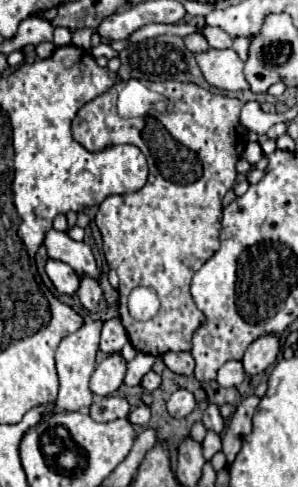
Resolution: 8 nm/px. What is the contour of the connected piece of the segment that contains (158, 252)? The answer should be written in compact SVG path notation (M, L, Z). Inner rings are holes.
M120 81L120 83L116 83L112 89L108 89L104 95L96 97L96 99L92 99L88 105L84 105L84 107L78 111L76 119L72 121L72 135L74 135L74 139L76 139L82 147L86 147L88 151L102 151L102 149L108 149L108 147L112 145L112 141L126 141L126 143L130 143L130 145L136 145L136 147L146 155L148 165L150 165L150 175L148 175L146 185L144 185L140 191L128 193L128 195L110 195L110 197L106 197L106 199L100 203L98 211L96 211L96 225L98 225L98 229L100 229L100 233L102 233L102 239L104 239L104 255L106 255L106 261L108 261L108 265L110 265L112 269L116 269L116 273L118 273L118 277L120 277L120 285L118 285L118 291L120 291L120 321L122 321L122 325L124 325L124 329L126 329L126 333L128 333L130 343L132 343L136 349L140 349L142 353L150 353L150 355L162 355L162 353L166 353L166 351L190 351L190 349L192 349L192 335L194 335L194 331L204 323L204 313L196 307L196 303L194 303L194 299L192 299L192 295L190 295L190 281L192 281L194 273L196 273L196 271L212 257L212 253L216 253L216 249L220 247L220 201L222 201L222 197L226 195L226 191L234 185L234 179L236 179L236 161L238 161L238 157L242 155L244 143L246 143L246 129L240 125L240 109L242 109L244 103L242 103L240 99L232 99L232 97L226 97L226 95L210 93L208 89L202 89L202 87L198 87L198 85L194 85L194 83L155 81L154 83L152 82L152 90L166 95L166 97L174 103L174 109L172 109L168 115L158 117L158 119L152 119L152 117L150 117L150 119L146 119L146 121L128 121L128 123L126 123L126 121L122 121L122 119L118 117L118 113L116 113L116 97L118 97L118 93L122 91L122 87L124 87L124 83ZM136 287L150 287L150 289L156 291L156 295L158 295L158 299L160 299L160 311L158 311L158 315L152 317L152 319L146 321L146 323L140 323L140 321L132 319L132 315L128 313L128 307L126 307L128 295L130 295L130 291L136 289Z

